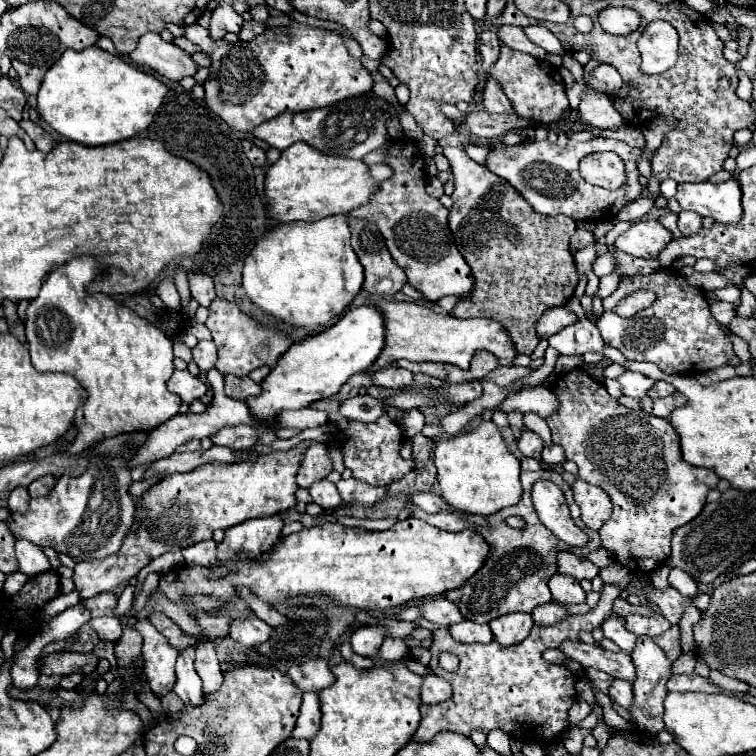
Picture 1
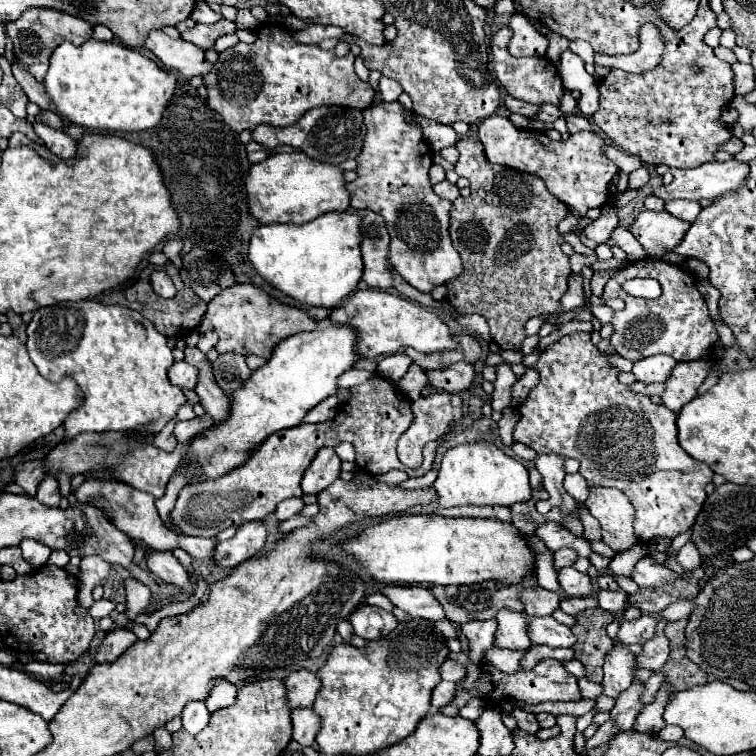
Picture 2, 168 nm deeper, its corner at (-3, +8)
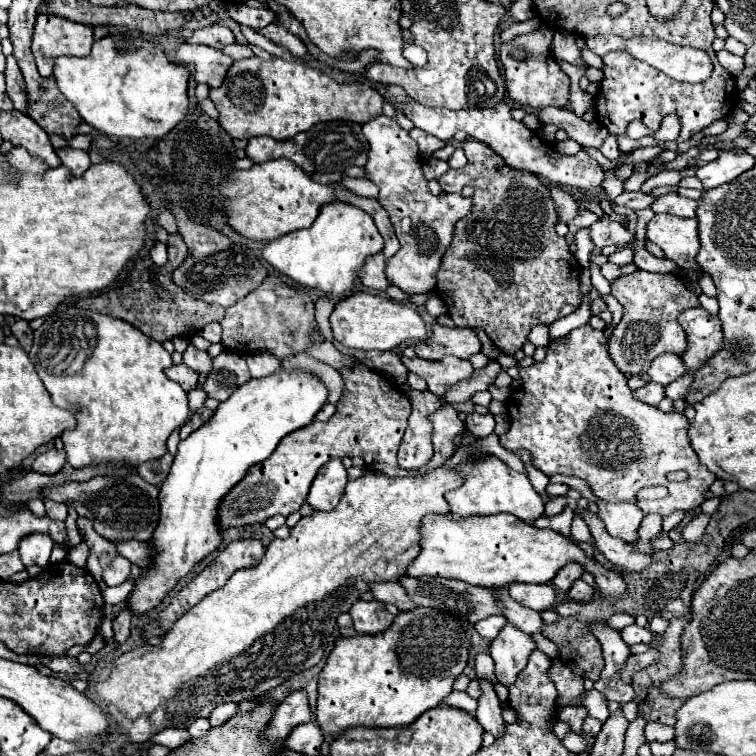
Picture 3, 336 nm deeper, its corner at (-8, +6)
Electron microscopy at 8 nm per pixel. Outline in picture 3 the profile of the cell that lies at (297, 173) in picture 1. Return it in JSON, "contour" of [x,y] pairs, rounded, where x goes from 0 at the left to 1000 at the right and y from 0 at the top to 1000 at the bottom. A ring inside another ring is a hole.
{"contour":[[[357,212],[336,217],[331,225],[310,225],[291,243],[291,275],[299,280],[299,294],[323,315],[339,320],[357,320],[381,307],[410,302],[418,291],[423,272],[444,265],[437,246],[415,241],[384,212]]]}

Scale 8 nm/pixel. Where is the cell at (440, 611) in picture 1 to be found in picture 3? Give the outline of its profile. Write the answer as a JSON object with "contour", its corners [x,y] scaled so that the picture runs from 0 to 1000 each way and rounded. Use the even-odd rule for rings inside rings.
{"contour":[[[497,770],[497,772],[487,772],[487,775],[497,794],[503,794],[508,799],[521,799],[526,807],[542,807],[550,802],[526,770]]]}

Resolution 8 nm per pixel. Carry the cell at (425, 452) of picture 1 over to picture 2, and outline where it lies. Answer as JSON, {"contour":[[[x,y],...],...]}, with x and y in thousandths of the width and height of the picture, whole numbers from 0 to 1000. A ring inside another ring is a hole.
{"contour":[[[570,519],[562,526],[554,526],[554,529],[544,532],[544,542],[546,542],[549,553],[546,553],[546,561],[541,563],[541,569],[528,579],[525,601],[528,601],[528,608],[536,616],[552,619],[560,611],[560,603],[557,603],[560,590],[570,582],[581,582],[589,574],[599,571],[610,561],[612,542],[610,542],[610,526],[604,521],[597,521],[597,519]]]}

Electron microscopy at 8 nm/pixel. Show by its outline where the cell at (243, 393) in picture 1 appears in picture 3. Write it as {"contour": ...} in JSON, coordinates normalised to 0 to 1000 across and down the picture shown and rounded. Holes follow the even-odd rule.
{"contour":[[[296,460],[283,476],[280,476],[280,495],[272,497],[270,519],[275,526],[283,526],[288,532],[299,529],[315,511],[328,505],[333,497],[325,484],[325,474],[320,466],[307,466],[304,460]]]}

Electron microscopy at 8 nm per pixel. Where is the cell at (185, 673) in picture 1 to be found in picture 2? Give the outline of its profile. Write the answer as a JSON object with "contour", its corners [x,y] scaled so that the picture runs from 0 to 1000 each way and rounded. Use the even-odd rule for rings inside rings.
{"contour":[[[263,926],[250,929],[250,931],[242,937],[242,944],[239,944],[239,950],[242,950],[242,963],[245,963],[250,971],[258,974],[261,968],[266,968],[266,966],[274,960],[276,947],[279,947],[279,944],[276,944],[271,929],[263,929]]]}

